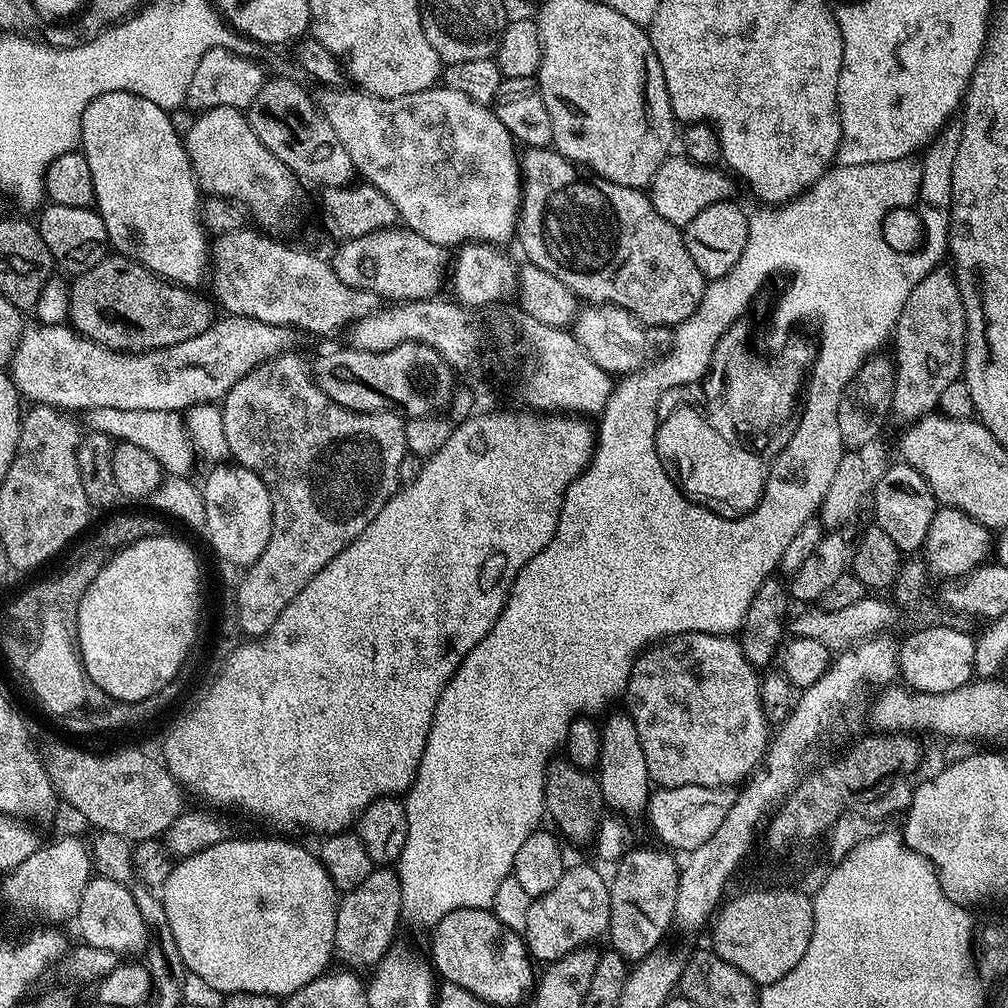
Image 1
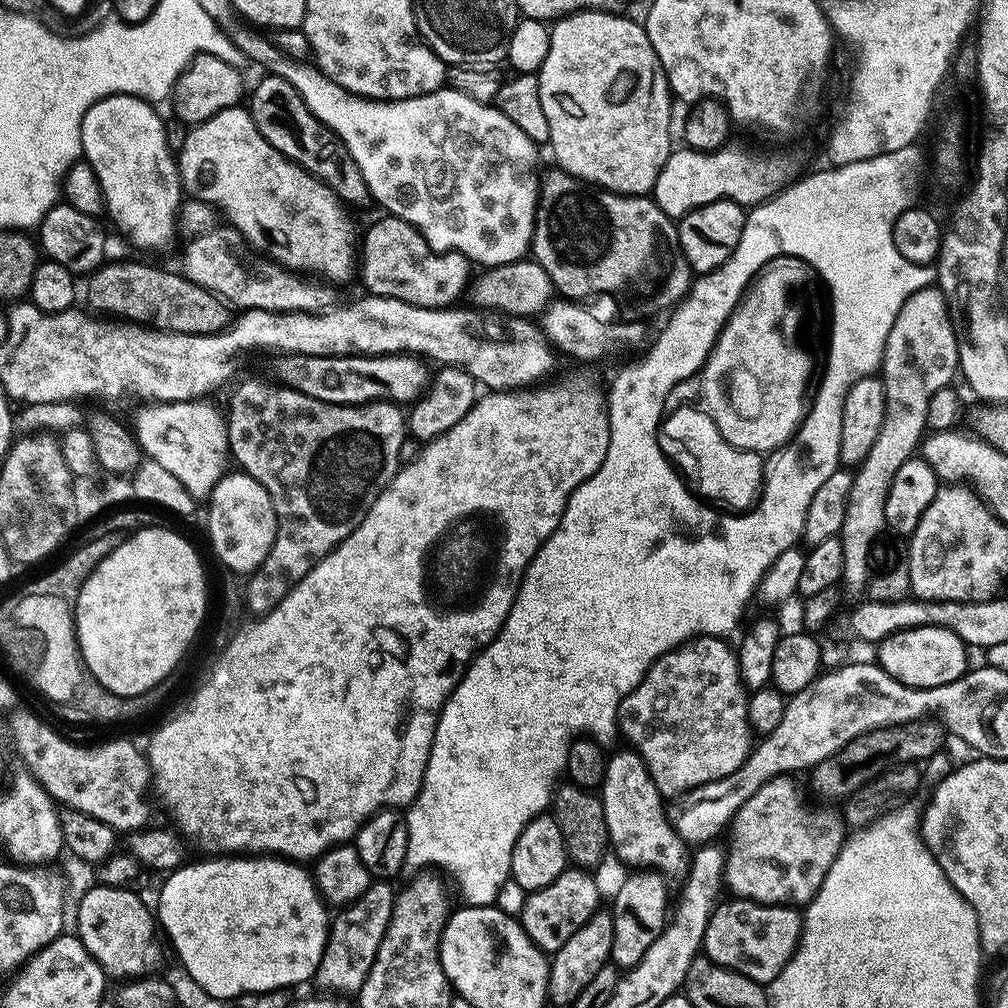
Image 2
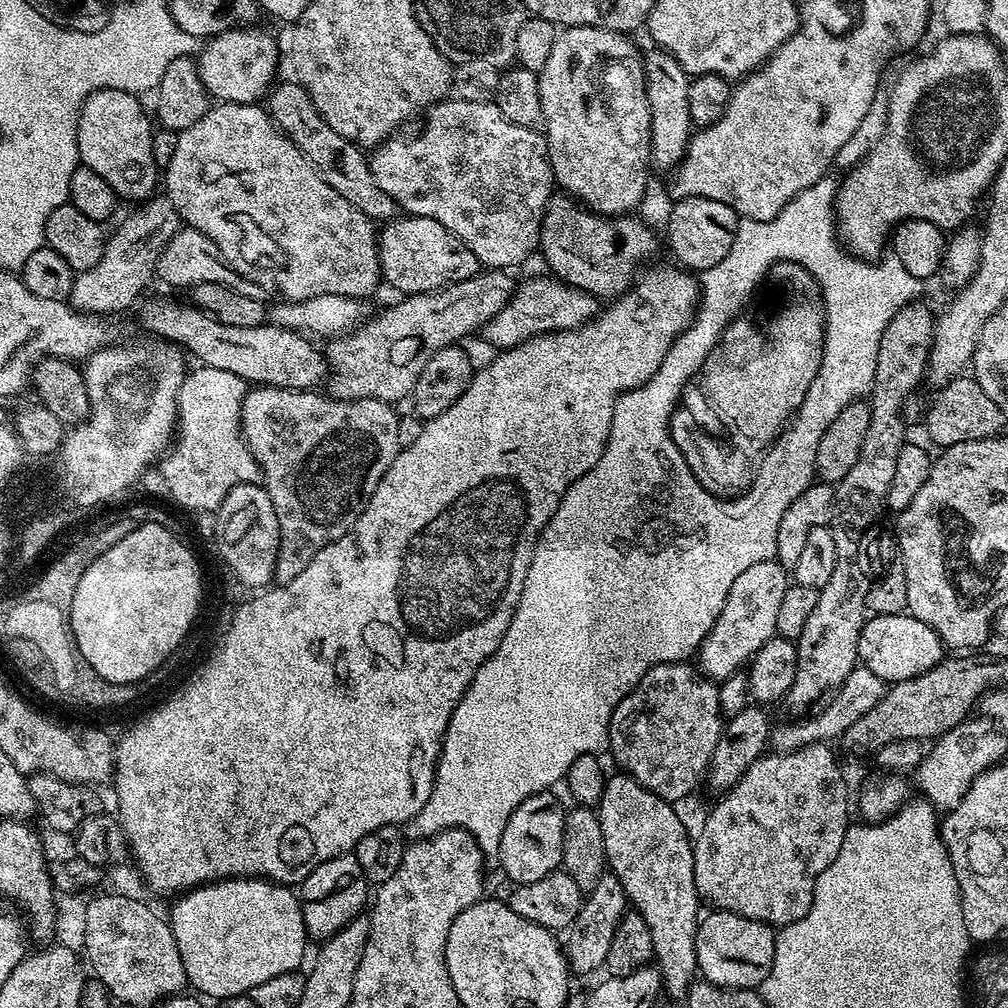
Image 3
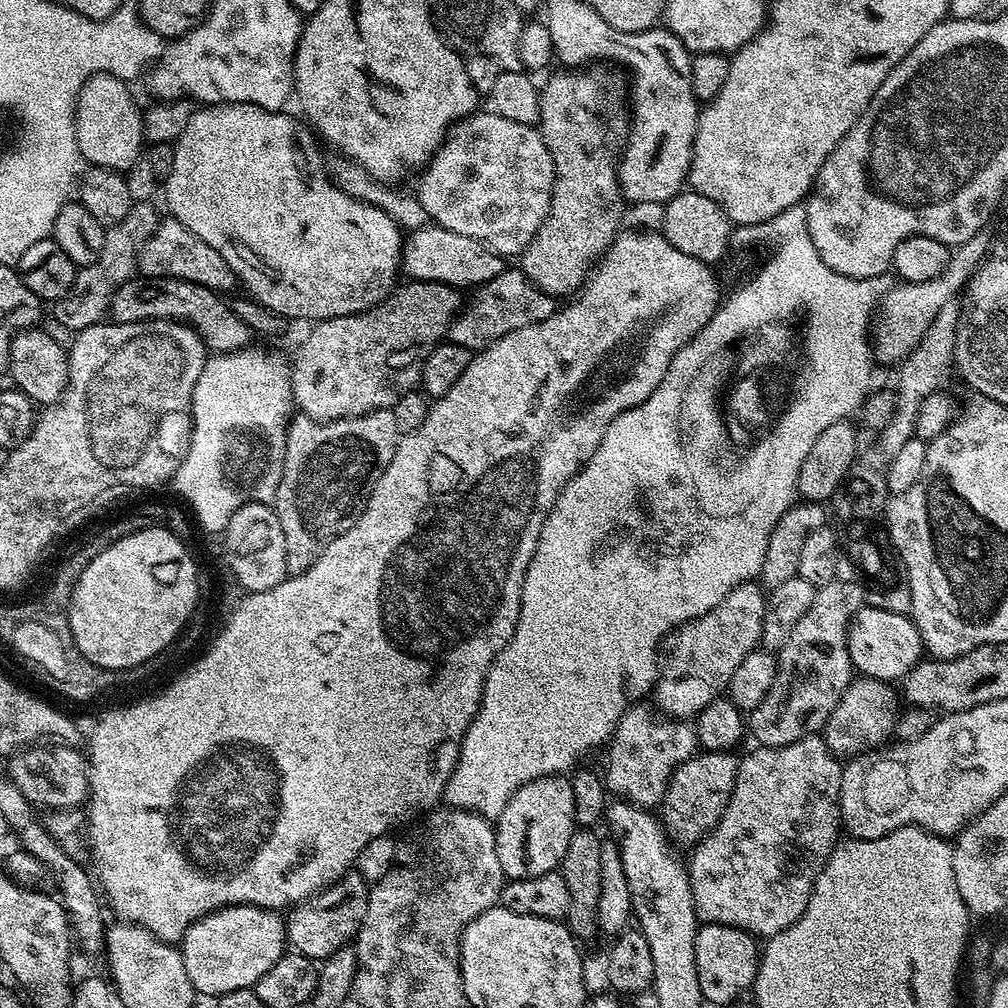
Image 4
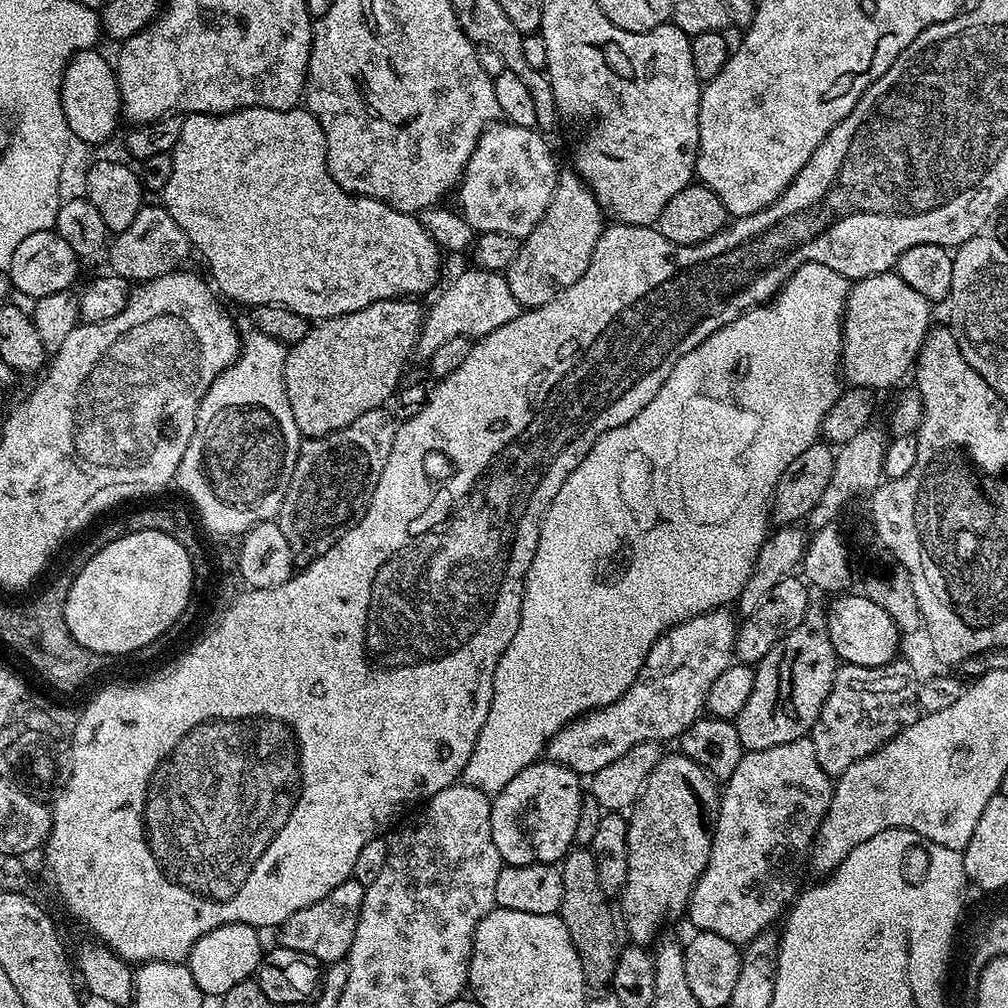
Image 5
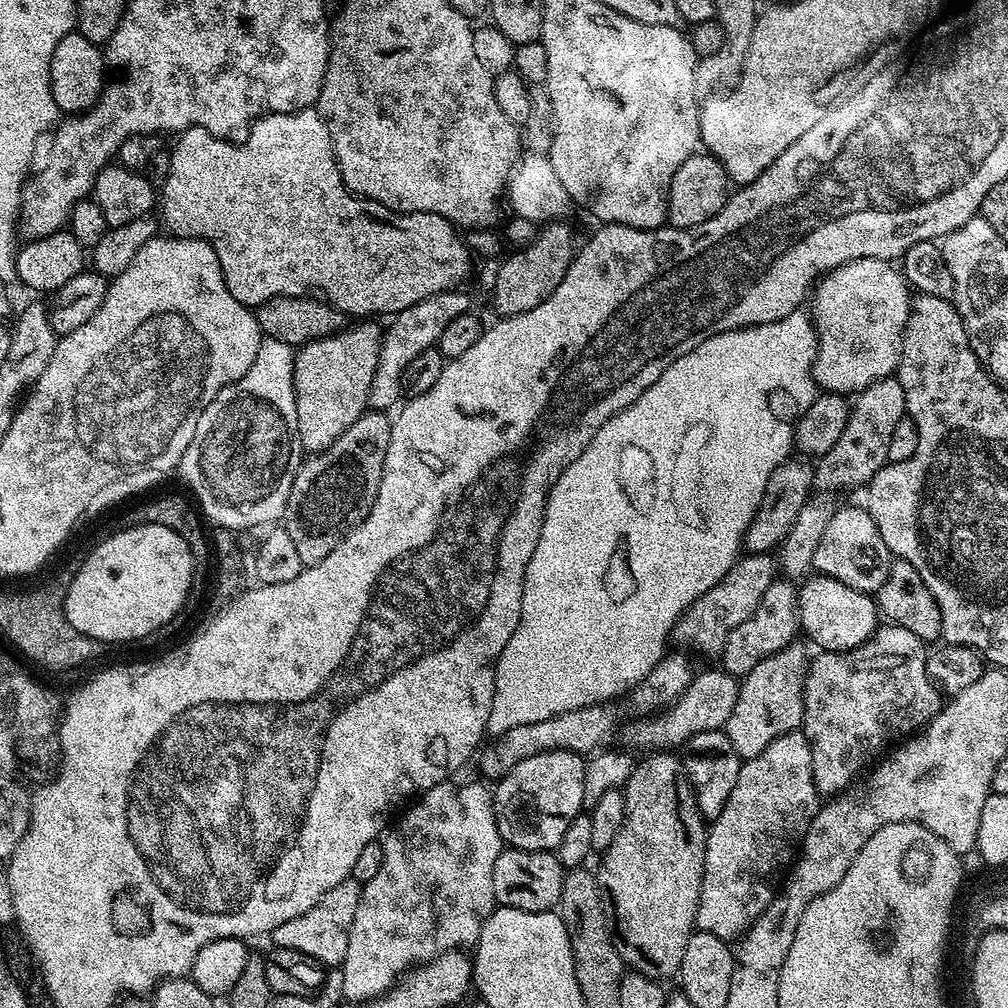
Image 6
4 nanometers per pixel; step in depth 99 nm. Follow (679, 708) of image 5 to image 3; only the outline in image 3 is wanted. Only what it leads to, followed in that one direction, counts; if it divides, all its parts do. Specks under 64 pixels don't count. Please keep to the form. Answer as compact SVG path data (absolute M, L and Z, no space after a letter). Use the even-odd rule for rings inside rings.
M775 558L757 562L743 574L738 574L734 586L730 586L730 594L726 596L726 606L722 606L722 614L718 614L710 634L698 649L698 668L707 679L719 682L730 678L741 671L751 661L752 655L766 646L766 642L772 640L778 626L778 609L789 583L789 569L782 567Z

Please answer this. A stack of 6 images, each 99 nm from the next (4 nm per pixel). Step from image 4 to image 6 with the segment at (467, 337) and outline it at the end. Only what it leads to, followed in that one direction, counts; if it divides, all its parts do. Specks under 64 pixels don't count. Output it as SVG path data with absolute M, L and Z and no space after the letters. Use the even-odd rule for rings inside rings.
M453 290L434 294L422 302L414 302L406 310L395 313L391 317L392 325L386 328L380 343L380 357L378 358L378 370L374 374L372 383L371 407L376 410L389 410L397 407L396 399L401 399L402 374L422 350L433 347L441 338L442 330L454 322L463 312L469 311L468 296L464 290Z

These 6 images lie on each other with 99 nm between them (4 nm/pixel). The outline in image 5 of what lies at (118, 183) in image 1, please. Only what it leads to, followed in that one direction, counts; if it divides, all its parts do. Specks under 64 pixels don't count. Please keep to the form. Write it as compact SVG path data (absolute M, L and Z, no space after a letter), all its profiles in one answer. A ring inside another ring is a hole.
M86 49L72 57L72 61L64 67L60 97L62 114L66 114L66 126L77 141L104 144L115 134L116 127L122 124L116 70L113 61L107 60L100 50Z

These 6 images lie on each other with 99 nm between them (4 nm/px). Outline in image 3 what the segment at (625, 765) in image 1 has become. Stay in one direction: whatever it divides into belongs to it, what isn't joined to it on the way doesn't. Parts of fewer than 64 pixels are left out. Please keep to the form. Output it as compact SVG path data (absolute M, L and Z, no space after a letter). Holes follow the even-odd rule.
M627 774L609 775L604 782L604 793L598 805L598 815L602 826L602 842L606 846L606 864L612 873L622 882L629 905L650 926L652 954L655 967L660 970L660 979L665 993L684 998L697 975L696 966L696 926L702 901L696 892L694 882L693 841L688 840L688 832L680 821L669 801L658 798L646 790L636 779Z

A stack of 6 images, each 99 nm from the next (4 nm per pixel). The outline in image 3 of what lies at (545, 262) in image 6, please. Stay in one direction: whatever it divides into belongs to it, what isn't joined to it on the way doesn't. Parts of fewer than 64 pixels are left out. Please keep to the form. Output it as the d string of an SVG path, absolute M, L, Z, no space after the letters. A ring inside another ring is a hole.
M583 24L581 28L565 27L554 42L554 50L550 50L550 58L546 66L539 72L540 93L542 94L542 114L544 115L543 135L548 142L548 157L552 163L552 179L560 184L567 195L583 202L601 216L623 216L636 210L644 200L644 191L648 188L648 172L652 158L652 115L648 105L648 83L644 81L644 62L642 52L636 49L631 35L622 32L611 32L605 28L591 28Z

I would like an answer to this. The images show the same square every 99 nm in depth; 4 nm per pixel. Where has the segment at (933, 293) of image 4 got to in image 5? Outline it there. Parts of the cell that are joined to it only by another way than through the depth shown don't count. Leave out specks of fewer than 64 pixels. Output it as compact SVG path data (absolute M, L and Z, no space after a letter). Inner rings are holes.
M895 272L857 280L849 289L844 317L841 373L853 387L880 390L898 383L911 371L931 327L931 301L913 290Z

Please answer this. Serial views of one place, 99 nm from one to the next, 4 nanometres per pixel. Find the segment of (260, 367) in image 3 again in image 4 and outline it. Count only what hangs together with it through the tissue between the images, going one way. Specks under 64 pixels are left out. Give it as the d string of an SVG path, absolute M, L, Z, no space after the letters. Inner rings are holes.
M133 278L113 294L107 315L114 324L129 324L143 320L178 320L192 325L192 329L200 335L200 340L209 353L239 352L240 349L249 347L251 340L248 339L253 339L254 333L246 326L246 322L242 322L232 313L227 303L223 304L219 299L223 300L213 289L178 278Z

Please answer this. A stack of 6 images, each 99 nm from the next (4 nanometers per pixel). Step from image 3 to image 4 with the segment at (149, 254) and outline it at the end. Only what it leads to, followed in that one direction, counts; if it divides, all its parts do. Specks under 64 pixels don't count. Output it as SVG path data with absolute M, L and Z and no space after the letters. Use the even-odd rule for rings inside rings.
M133 203L126 218L122 218L122 222L111 225L107 229L106 242L102 254L98 254L98 262L80 268L70 290L66 290L66 294L51 305L53 318L62 327L69 328L69 333L72 334L101 323L105 319L113 294L126 281L137 275L140 247L152 237L156 225L160 223L161 219L161 213L156 213L154 205Z

